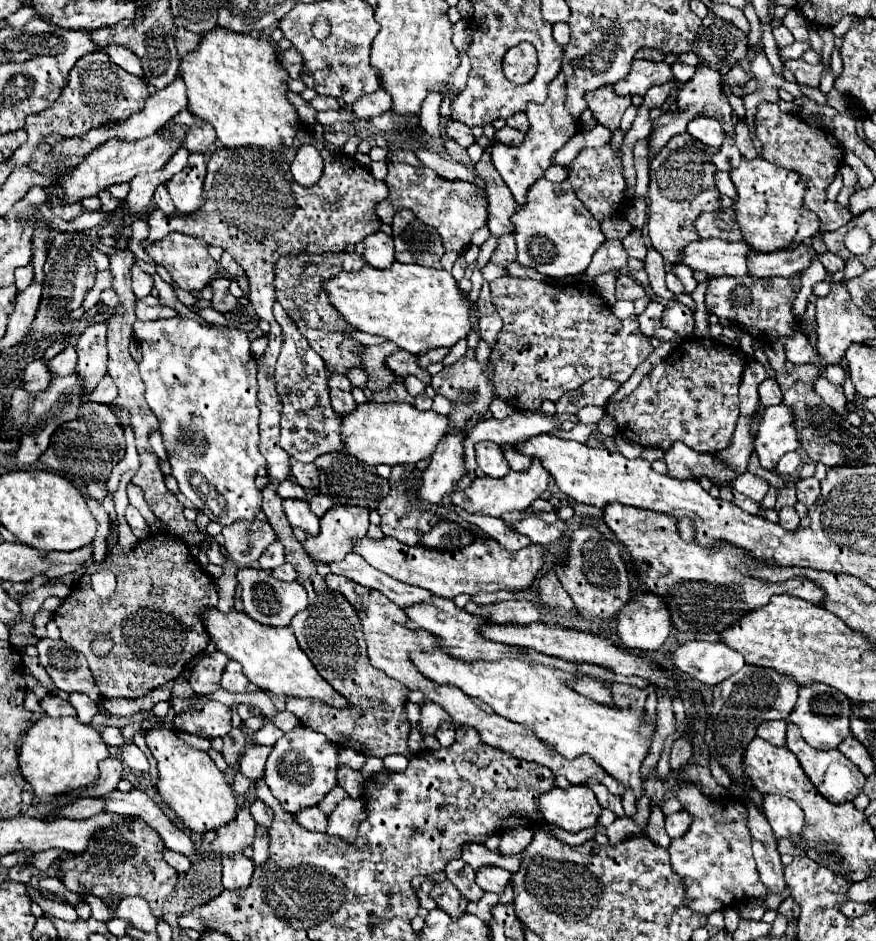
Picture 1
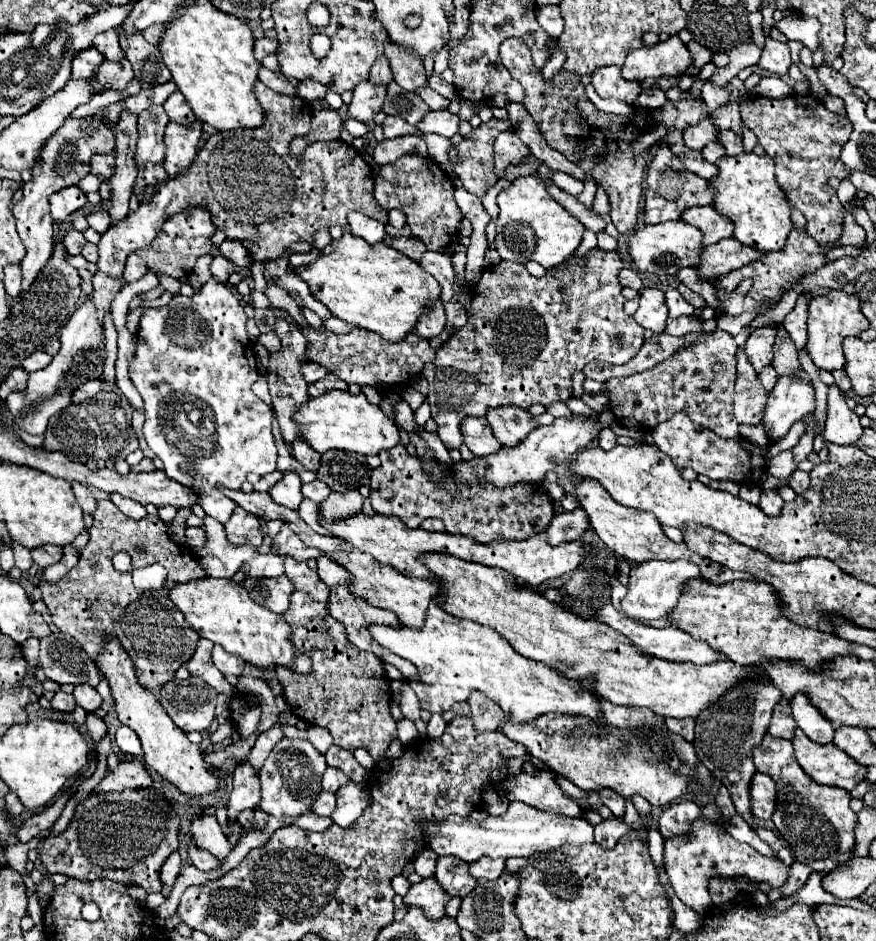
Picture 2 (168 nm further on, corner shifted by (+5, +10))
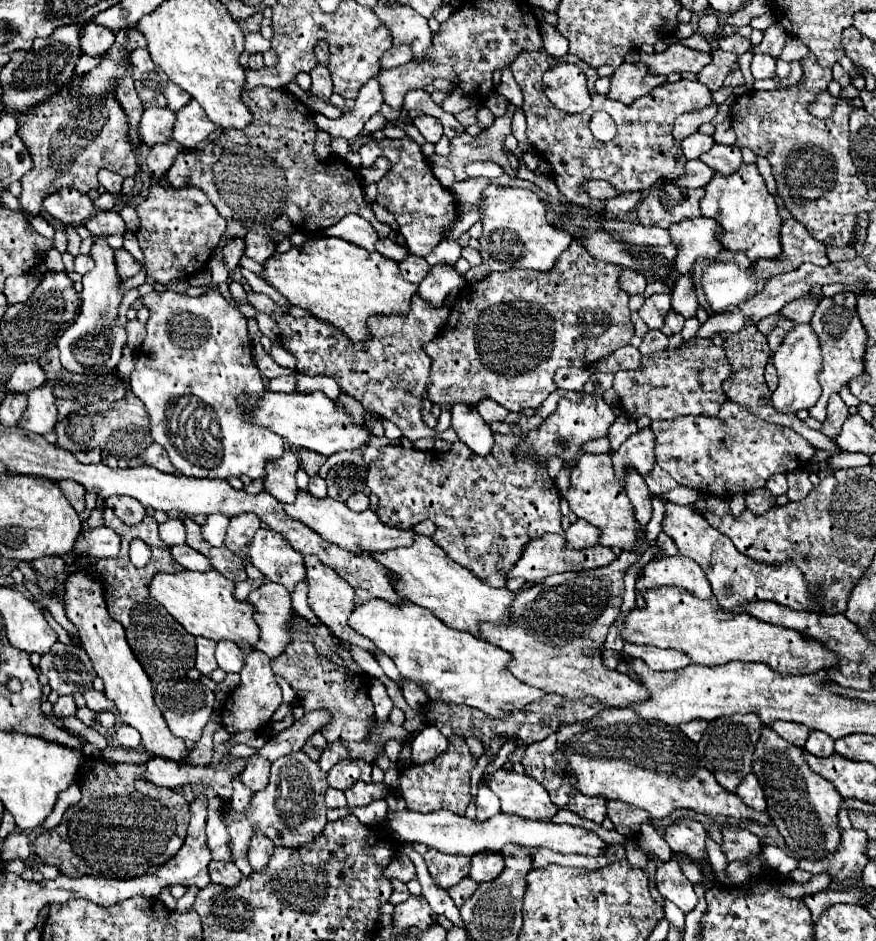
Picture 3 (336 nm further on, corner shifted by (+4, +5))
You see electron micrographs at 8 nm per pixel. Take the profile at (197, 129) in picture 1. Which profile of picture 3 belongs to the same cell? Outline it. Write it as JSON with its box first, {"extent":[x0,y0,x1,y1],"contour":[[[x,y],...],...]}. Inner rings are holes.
{"extent":[164,81,192,111],"contour":[[[172,81],[164,89],[164,97],[168,101],[168,109],[170,111],[180,111],[182,107],[186,107],[192,101],[192,97],[184,89],[180,89],[176,83],[172,83]]]}

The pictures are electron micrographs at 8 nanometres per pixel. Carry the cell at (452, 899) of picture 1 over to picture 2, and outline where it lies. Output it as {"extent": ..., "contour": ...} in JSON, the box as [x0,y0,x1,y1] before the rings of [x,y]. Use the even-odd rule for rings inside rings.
{"extent":[403,878,447,918],"contour":[[[425,878],[419,884],[413,884],[403,898],[405,906],[417,906],[423,910],[427,918],[443,918],[445,916],[445,904],[447,904],[447,892],[439,886],[435,878]]]}

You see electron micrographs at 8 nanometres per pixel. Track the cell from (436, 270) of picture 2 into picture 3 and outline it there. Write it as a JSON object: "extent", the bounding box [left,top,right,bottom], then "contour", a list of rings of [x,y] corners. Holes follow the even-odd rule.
{"extent":[400,255,432,283],"contour":[[[408,255],[402,263],[400,263],[400,273],[406,281],[410,283],[420,283],[428,273],[432,271],[432,267],[426,263],[426,259],[418,259],[414,255]]]}

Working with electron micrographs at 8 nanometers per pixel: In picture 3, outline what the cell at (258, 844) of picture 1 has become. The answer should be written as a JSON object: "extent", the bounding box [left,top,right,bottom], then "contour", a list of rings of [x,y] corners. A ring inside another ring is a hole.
{"extent":[230,777,252,813],"contour":[[[236,777],[234,781],[234,795],[230,799],[232,807],[238,811],[238,813],[246,813],[248,811],[248,805],[250,805],[250,799],[252,799],[252,793],[248,793],[248,787],[244,787],[240,783],[240,779]]]}

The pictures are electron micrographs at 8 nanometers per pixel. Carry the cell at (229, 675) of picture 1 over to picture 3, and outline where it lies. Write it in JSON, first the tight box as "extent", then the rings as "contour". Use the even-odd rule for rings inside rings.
{"extent":[216,641,244,673],"contour":[[[220,641],[216,647],[218,667],[226,673],[240,673],[244,667],[244,651],[230,641]]]}

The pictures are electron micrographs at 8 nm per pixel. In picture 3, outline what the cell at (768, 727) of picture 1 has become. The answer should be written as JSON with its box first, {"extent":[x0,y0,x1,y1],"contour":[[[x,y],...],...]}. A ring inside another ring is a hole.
{"extent":[770,721,810,747],"contour":[[[774,721],[774,723],[770,723],[770,729],[774,729],[782,739],[786,739],[788,743],[792,743],[796,747],[804,747],[806,737],[810,733],[810,729],[806,729],[806,725],[798,725],[798,723],[790,723],[790,721]]]}

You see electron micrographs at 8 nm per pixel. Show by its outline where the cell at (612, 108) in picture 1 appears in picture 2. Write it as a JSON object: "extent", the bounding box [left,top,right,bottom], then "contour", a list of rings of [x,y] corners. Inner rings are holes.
{"extent":[591,66,641,104],"contour":[[[605,66],[593,72],[591,84],[595,86],[601,98],[617,98],[627,104],[633,104],[635,98],[641,94],[641,82],[637,80],[623,80],[619,66]]]}

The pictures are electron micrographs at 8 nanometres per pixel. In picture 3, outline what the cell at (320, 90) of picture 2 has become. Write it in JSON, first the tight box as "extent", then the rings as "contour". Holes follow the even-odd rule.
{"extent":[310,65,332,101],"contour":[[[316,65],[312,71],[310,71],[310,77],[312,77],[312,87],[310,87],[310,93],[322,101],[328,101],[330,95],[332,95],[332,79],[330,79],[330,71],[326,65]]]}

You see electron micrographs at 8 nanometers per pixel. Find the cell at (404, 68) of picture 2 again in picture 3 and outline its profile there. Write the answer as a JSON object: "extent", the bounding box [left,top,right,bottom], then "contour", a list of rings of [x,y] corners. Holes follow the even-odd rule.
{"extent":[374,1,432,61],"contour":[[[378,1],[378,5],[374,7],[374,13],[390,29],[394,47],[408,45],[412,49],[414,61],[424,61],[432,45],[432,33],[430,33],[428,21],[420,17],[420,13],[402,5],[390,7],[390,5],[384,5],[384,1]]]}

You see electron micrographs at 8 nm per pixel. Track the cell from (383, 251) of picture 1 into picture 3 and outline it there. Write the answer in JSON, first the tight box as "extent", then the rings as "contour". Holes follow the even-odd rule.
{"extent":[324,215,378,251],"contour":[[[348,215],[348,217],[342,217],[336,225],[328,227],[324,231],[328,237],[340,237],[340,239],[346,239],[346,241],[352,241],[368,251],[374,251],[374,245],[378,241],[378,233],[376,229],[360,215]]]}

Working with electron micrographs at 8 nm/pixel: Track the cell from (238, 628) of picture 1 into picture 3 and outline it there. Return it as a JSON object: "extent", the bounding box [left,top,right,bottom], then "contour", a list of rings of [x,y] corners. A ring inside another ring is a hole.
{"extent":[150,571,260,647],"contour":[[[218,571],[160,573],[150,583],[150,595],[160,601],[168,609],[168,613],[194,637],[206,637],[212,641],[234,641],[244,647],[252,647],[260,641],[254,607],[248,601],[238,601],[234,597],[234,581],[226,579]]]}

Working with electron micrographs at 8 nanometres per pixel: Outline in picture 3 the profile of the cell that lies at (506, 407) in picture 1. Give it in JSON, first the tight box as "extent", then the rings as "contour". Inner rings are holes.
{"extent":[476,401,508,425],"contour":[[[482,401],[478,407],[476,407],[476,411],[482,415],[482,419],[490,425],[490,423],[502,423],[504,419],[506,419],[506,415],[508,415],[508,411],[502,407],[502,405],[496,405],[494,401]]]}

